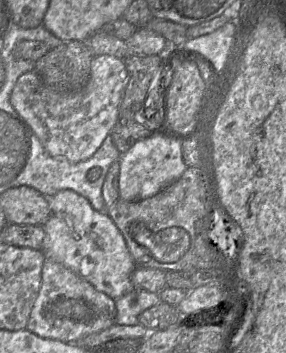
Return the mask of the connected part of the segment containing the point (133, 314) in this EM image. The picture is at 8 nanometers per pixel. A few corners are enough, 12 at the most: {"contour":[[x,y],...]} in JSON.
{"contour":[[133,289],[116,300],[115,324],[137,325],[159,293]]}

